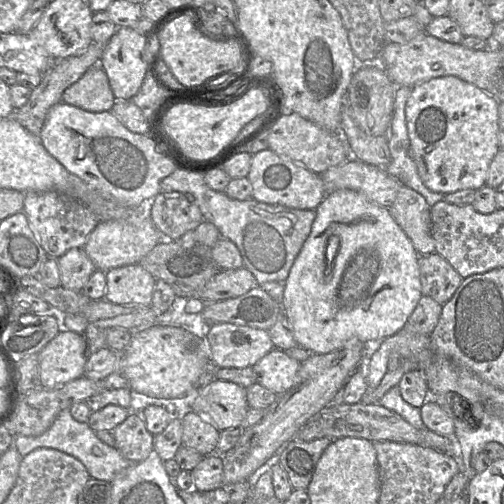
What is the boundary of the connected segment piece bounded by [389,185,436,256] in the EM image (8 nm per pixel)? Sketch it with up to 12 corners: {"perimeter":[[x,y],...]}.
{"perimeter":[[405,185],[389,207],[420,256],[436,250],[430,209]]}

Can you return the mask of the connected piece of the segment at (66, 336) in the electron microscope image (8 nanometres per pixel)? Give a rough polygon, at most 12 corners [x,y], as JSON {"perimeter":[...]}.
{"perimeter":[[62,329],[38,353],[40,386],[82,377],[84,334]]}

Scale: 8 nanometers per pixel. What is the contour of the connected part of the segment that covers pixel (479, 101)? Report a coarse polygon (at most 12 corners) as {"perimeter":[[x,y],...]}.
{"perimeter":[[456,76],[412,88],[409,155],[429,190],[486,185],[499,103]]}

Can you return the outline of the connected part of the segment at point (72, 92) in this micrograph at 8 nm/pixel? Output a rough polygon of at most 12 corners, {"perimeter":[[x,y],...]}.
{"perimeter":[[99,65],[88,69],[61,102],[90,112],[116,101]]}

